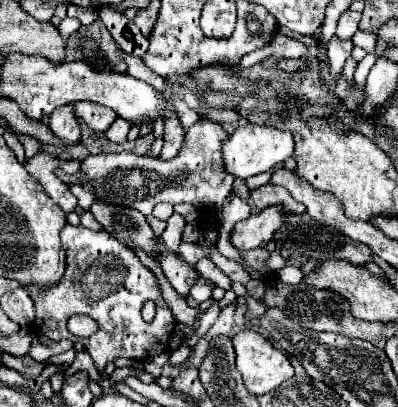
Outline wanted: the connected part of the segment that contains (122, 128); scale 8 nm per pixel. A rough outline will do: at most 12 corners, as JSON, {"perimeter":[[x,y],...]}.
{"perimeter":[[125,119],[115,121],[105,131],[113,143],[125,143],[131,125]]}

